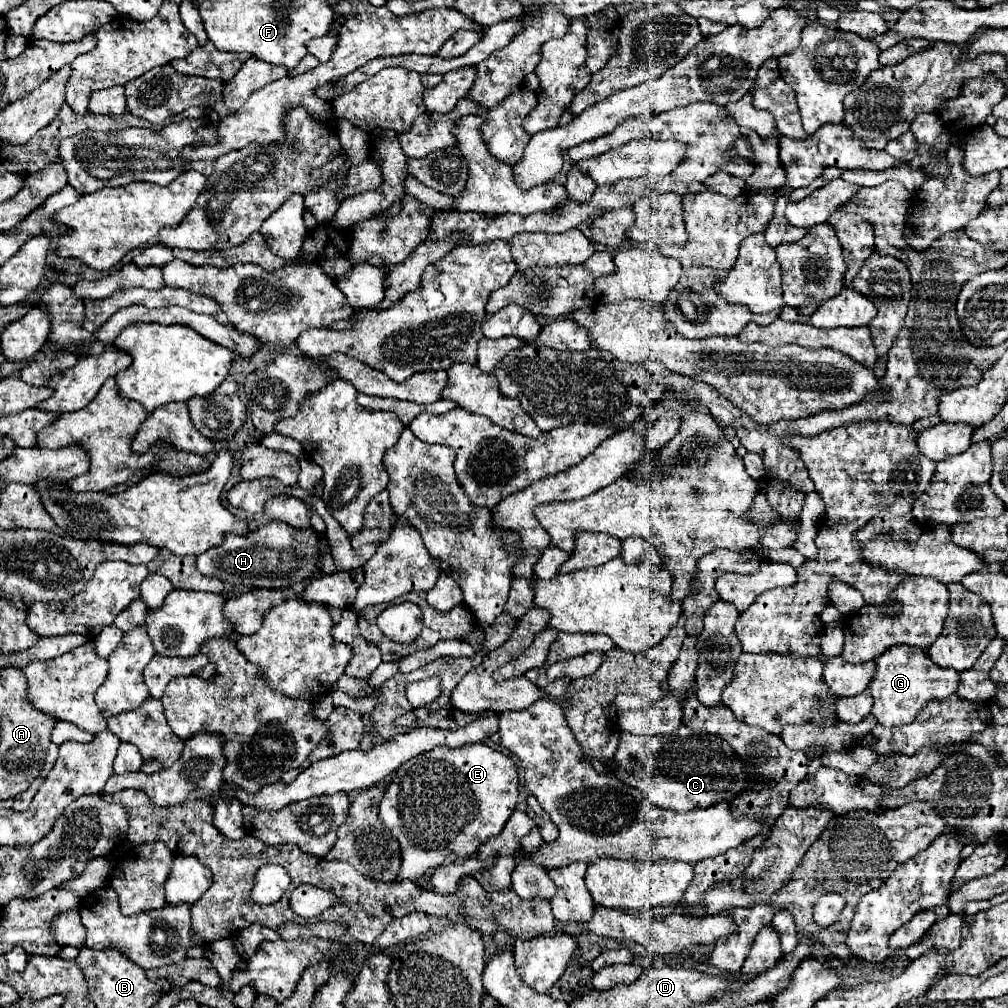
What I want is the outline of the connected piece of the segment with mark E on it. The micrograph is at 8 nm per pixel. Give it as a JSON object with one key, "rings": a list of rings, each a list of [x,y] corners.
{"rings":[[[484,743],[458,749],[436,747],[400,765],[380,805],[384,825],[402,847],[398,881],[426,879],[434,867],[474,855],[486,839],[504,829],[516,801],[518,773],[514,759]]]}

